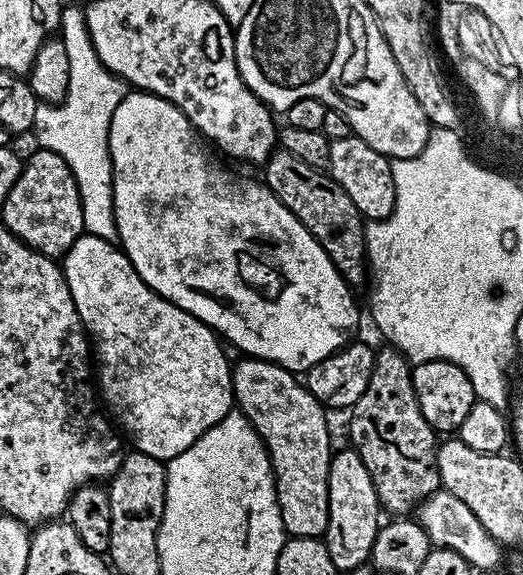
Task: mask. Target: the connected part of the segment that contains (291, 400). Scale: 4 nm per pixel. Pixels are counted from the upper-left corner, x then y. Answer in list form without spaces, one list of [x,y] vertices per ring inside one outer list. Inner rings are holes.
[[[242,357],[232,367],[232,385],[237,410],[256,429],[266,452],[270,454],[270,468],[274,471],[274,488],[278,498],[280,517],[287,536],[295,539],[316,539],[328,529],[328,469],[330,468],[330,427],[326,424],[327,408],[312,397],[295,372],[270,362],[269,359]]]

